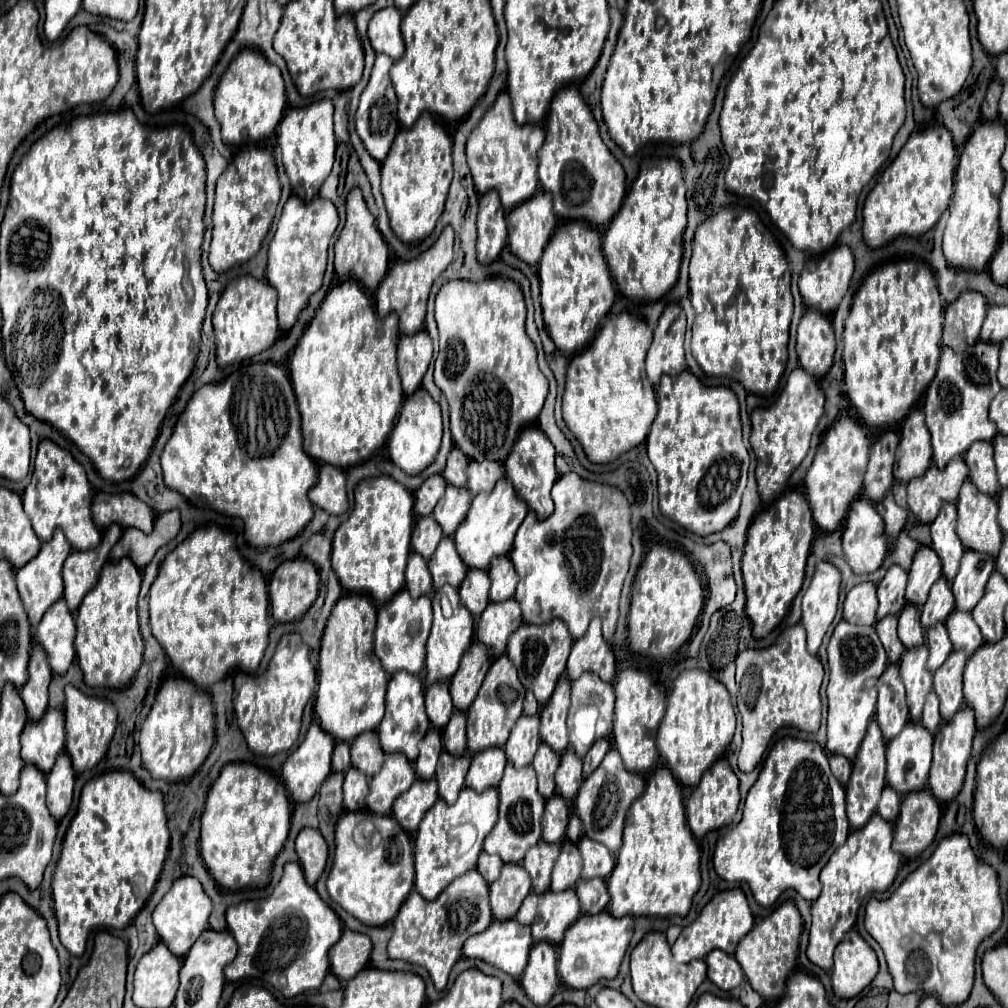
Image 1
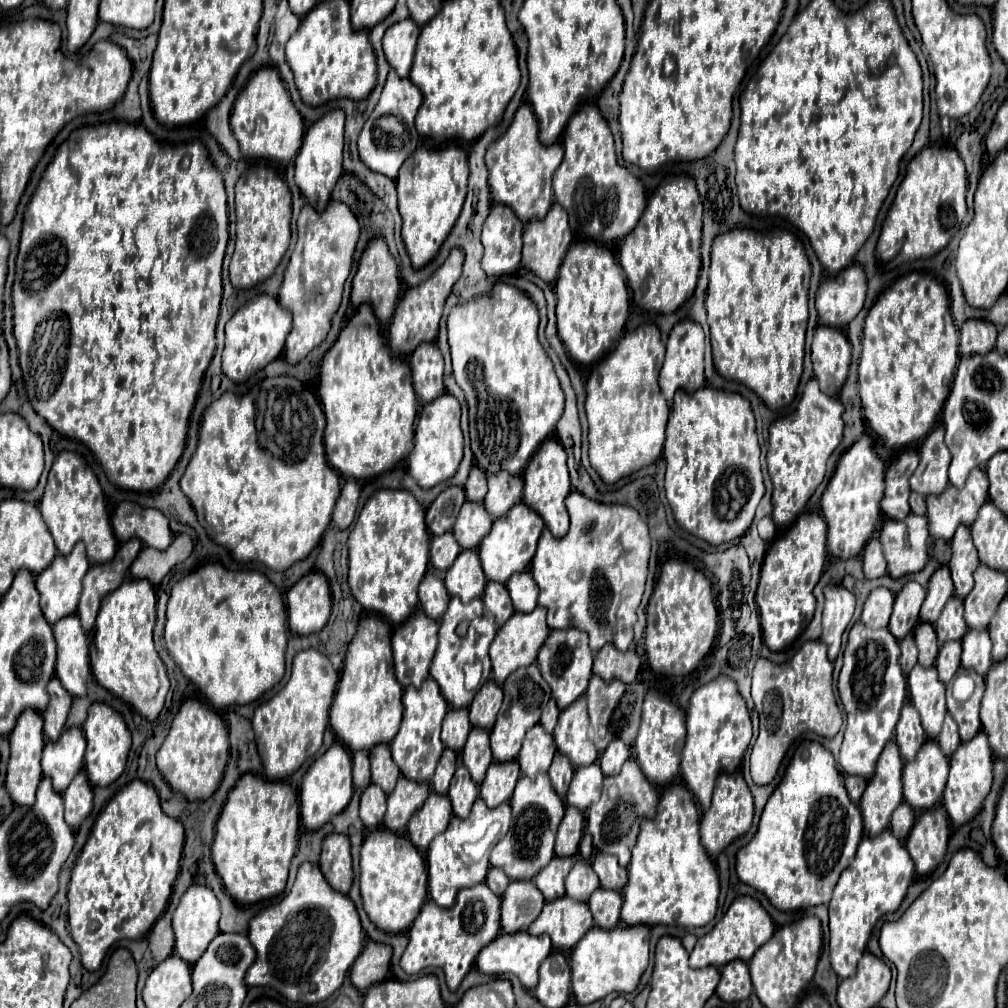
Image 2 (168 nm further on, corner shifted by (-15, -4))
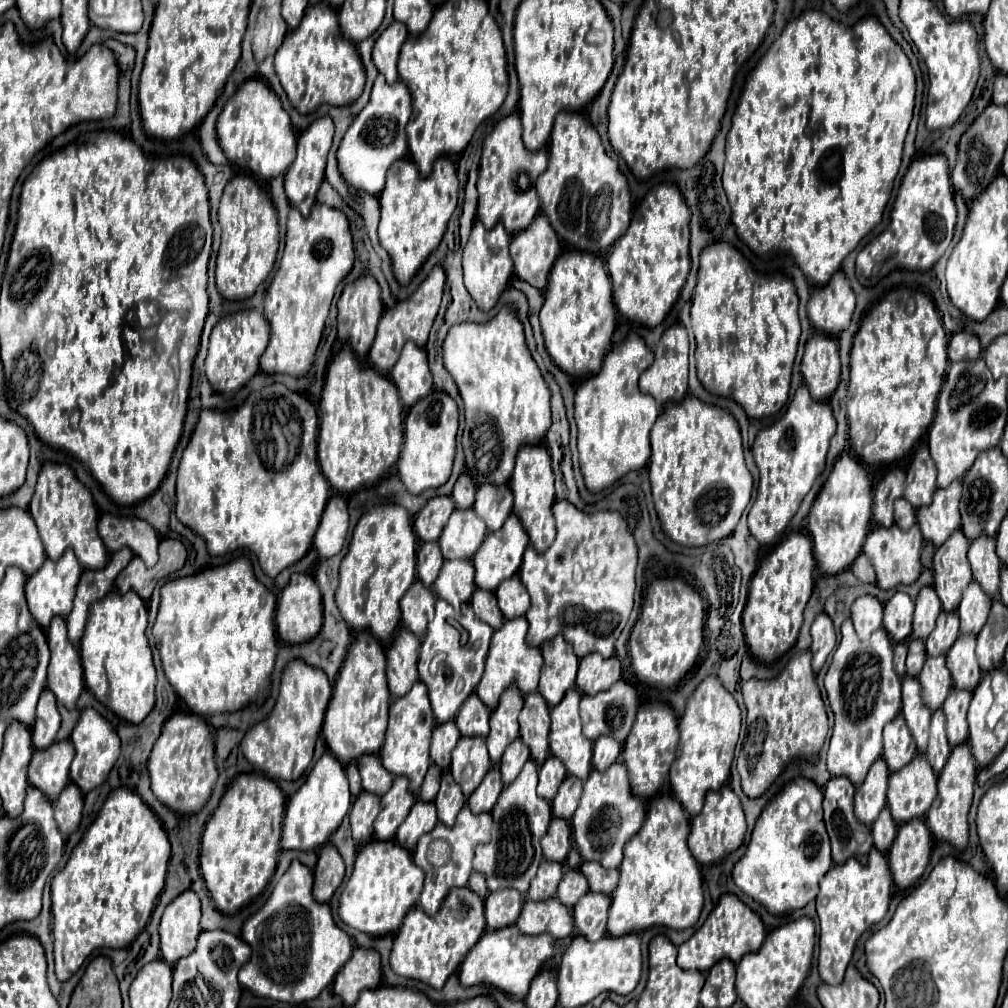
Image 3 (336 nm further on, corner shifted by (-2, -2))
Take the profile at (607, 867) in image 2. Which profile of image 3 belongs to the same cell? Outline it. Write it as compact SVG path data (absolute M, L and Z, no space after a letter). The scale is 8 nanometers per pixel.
M583 862L581 864L581 872L585 874L591 892L613 894L615 886L617 886L617 880L619 880L619 872L617 870L607 870L599 862Z

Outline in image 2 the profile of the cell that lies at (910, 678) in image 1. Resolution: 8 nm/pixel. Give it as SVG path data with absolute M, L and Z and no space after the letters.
M916 664L908 674L908 692L914 708L922 718L922 726L928 738L936 738L942 720L946 714L946 700L944 700L944 682L938 678L936 666L922 668Z

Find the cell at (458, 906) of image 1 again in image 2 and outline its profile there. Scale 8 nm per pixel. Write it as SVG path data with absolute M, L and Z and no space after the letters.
M476 884L472 888L464 888L458 892L456 904L452 908L440 908L436 902L428 900L418 918L414 920L408 932L408 946L400 960L400 966L408 974L418 974L428 966L436 966L444 970L446 984L450 992L454 992L466 972L474 966L478 952L492 942L502 932L500 926L500 898L488 888L488 884Z

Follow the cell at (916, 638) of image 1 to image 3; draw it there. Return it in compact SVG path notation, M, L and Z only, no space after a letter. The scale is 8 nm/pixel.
M919 640L909 642L909 656L907 656L907 674L911 674L913 678L919 676L923 662L925 662L927 654L925 654L925 644Z

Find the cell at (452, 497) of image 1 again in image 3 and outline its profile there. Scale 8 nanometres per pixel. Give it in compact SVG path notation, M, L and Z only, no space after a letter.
M455 510L439 538L439 546L445 560L471 560L475 550L479 550L483 538L487 534L485 522L469 510Z

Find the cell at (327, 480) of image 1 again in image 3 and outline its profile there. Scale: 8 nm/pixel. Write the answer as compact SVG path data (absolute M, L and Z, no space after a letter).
M335 494L321 518L321 524L317 528L317 534L313 538L313 546L321 558L333 558L337 552L341 552L345 536L349 526L349 512L347 512L347 500L345 496Z

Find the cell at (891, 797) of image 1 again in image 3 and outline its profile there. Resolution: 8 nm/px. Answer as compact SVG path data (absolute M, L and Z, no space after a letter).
M883 808L883 810L881 810L881 814L879 814L879 818L875 820L875 824L873 824L871 830L873 830L875 848L885 854L885 852L889 850L889 846L893 844L895 834L897 834L897 824L893 822L889 808Z

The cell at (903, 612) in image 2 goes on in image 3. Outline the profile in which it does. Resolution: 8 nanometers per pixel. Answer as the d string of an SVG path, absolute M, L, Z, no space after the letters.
M897 592L887 604L883 614L883 628L891 636L895 644L907 640L911 634L911 618L913 618L913 600L905 592Z

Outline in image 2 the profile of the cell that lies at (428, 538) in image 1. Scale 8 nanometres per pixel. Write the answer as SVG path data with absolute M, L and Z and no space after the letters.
M444 532L444 536L434 536L430 544L430 562L438 570L448 570L458 556L460 546L456 544L456 538L452 532Z

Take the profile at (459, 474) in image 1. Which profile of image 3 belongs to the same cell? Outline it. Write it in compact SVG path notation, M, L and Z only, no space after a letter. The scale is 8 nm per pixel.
M461 474L459 480L455 482L455 488L453 488L453 502L459 510L463 508L471 508L473 502L475 502L475 492L477 492L477 486L473 484L473 480L467 476L467 474Z

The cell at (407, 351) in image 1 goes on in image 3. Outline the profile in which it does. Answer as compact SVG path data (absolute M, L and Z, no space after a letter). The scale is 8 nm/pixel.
M407 342L397 364L391 370L391 380L395 382L399 398L407 408L425 398L433 388L425 350L415 342Z

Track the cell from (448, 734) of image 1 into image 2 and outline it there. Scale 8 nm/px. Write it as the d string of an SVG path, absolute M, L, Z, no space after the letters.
M472 728L468 734L468 740L462 748L462 762L468 768L474 782L482 782L486 776L488 766L492 764L492 752L488 742L488 730L486 728Z

